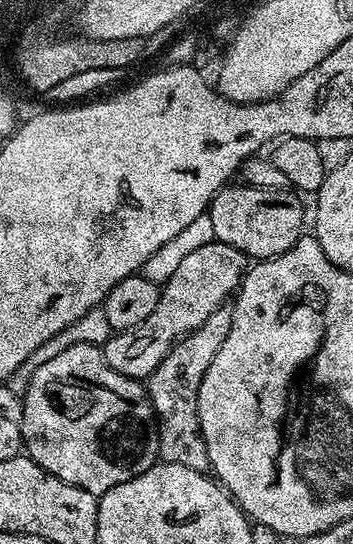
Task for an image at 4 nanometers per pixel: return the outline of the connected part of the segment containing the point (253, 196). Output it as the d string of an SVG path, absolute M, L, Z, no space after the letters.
M232 187L221 188L219 194L209 204L206 213L210 223L214 225L214 234L219 243L234 246L234 250L242 250L242 254L253 261L269 260L278 254L286 254L286 250L290 250L290 246L294 246L294 242L298 242L301 236L305 235L304 204L300 201L303 199L295 191L283 188Z

